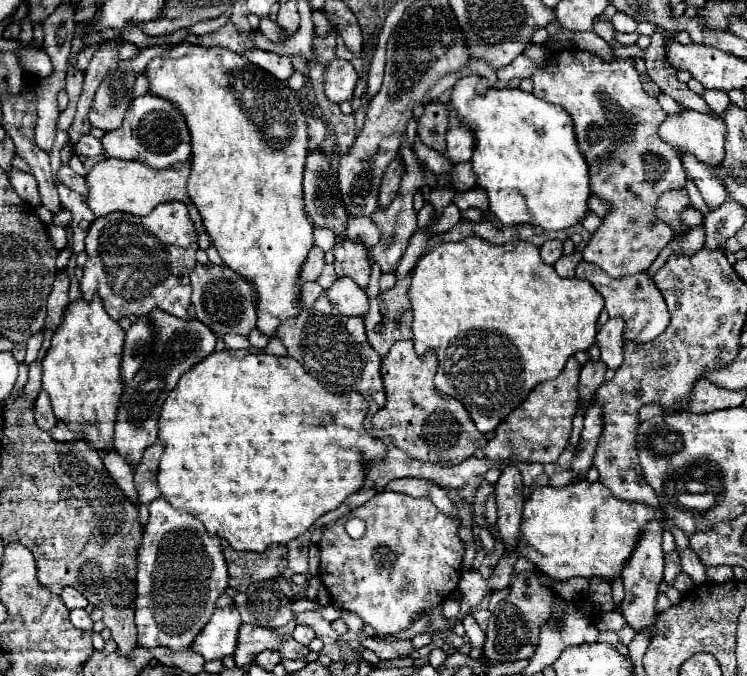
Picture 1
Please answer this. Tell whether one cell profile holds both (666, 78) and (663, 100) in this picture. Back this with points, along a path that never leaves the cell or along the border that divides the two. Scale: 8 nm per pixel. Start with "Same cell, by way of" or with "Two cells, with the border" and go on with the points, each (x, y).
Two cells, with the border (661, 91), (664, 92), (664, 94), (670, 96), (670, 98), (673, 98), (676, 102), (678, 102), (678, 104), (681, 104), (683, 108)

